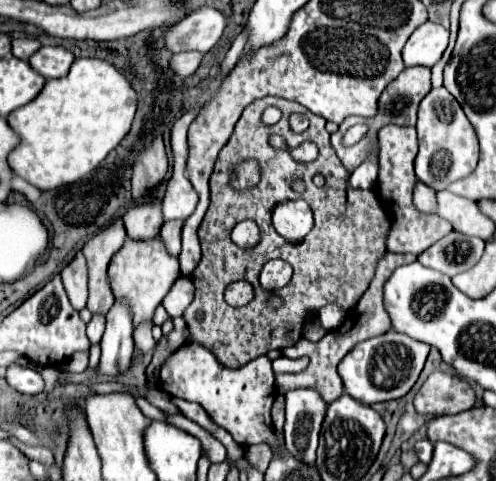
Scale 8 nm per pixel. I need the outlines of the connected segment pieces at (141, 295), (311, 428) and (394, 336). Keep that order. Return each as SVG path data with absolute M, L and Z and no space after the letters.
M126 240L124 246L112 256L110 268L108 268L108 282L118 300L126 300L128 308L132 312L134 330L142 322L152 322L156 306L162 302L162 298L168 294L170 286L176 282L180 274L178 258L170 256L162 242L132 242Z
M296 388L286 392L286 448L302 462L314 464L316 460L318 434L326 416L326 408L328 404L316 390Z
M388 330L382 336L364 340L354 346L354 352L340 362L340 378L344 382L344 390L364 402L364 404L376 404L386 400L398 400L410 392L410 388L416 384L426 356L430 352L430 346L418 340L412 340L410 336L398 334L396 330Z

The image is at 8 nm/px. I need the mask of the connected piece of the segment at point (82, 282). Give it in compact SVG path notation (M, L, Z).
M76 254L76 258L60 272L66 294L70 298L70 304L76 310L82 310L88 300L88 272L86 272L86 262L82 254Z

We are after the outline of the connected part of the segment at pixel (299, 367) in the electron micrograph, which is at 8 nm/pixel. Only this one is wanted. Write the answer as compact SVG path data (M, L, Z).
M280 356L280 358L276 358L272 362L272 368L274 368L276 374L280 374L280 372L302 372L306 366L308 366L308 358L306 356L298 358L298 360L290 360L286 356Z

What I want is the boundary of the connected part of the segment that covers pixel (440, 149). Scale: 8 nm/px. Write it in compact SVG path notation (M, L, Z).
M432 88L430 94L420 102L416 130L420 150L414 166L420 182L434 190L444 190L446 184L452 184L474 172L478 162L478 138L464 110L446 88Z

